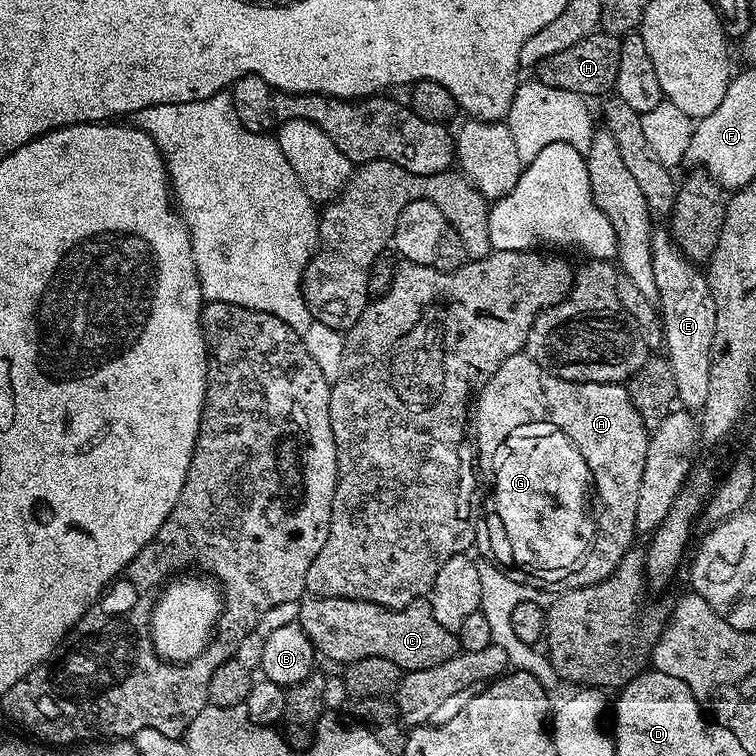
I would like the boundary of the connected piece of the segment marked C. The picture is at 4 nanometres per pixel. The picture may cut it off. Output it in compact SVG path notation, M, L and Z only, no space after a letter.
M317 596L299 601L299 624L306 630L306 638L321 657L333 660L339 666L347 666L362 658L386 658L404 672L430 670L430 666L442 666L461 651L457 633L446 630L438 618L434 618L431 603L415 600L405 608L383 608L374 602L362 602L350 598Z

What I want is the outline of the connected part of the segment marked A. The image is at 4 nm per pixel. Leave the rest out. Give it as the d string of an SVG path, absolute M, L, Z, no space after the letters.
M516 352L510 358L506 358L506 362L502 362L502 366L498 366L498 370L494 370L494 374L486 382L486 386L475 397L474 400L474 452L477 457L492 456L495 457L501 451L506 442L506 438L518 426L529 424L530 422L546 422L558 426L558 430L562 430L572 440L572 445L582 454L582 458L586 462L590 473L591 483L594 485L594 500L600 503L600 512L594 516L594 533L592 541L592 555L594 561L590 564L590 575L584 578L587 584L597 584L606 578L610 578L610 574L614 574L616 566L622 562L622 558L628 553L629 548L633 547L634 540L637 537L636 530L636 514L638 512L638 486L642 486L642 466L646 466L646 446L648 445L648 437L650 429L642 422L642 418L638 418L638 410L634 410L634 404L630 402L630 394L624 384L595 384L594 382L570 382L558 378L552 372L547 372L542 366L538 366L538 362L534 362L534 358L530 358L524 352Z

